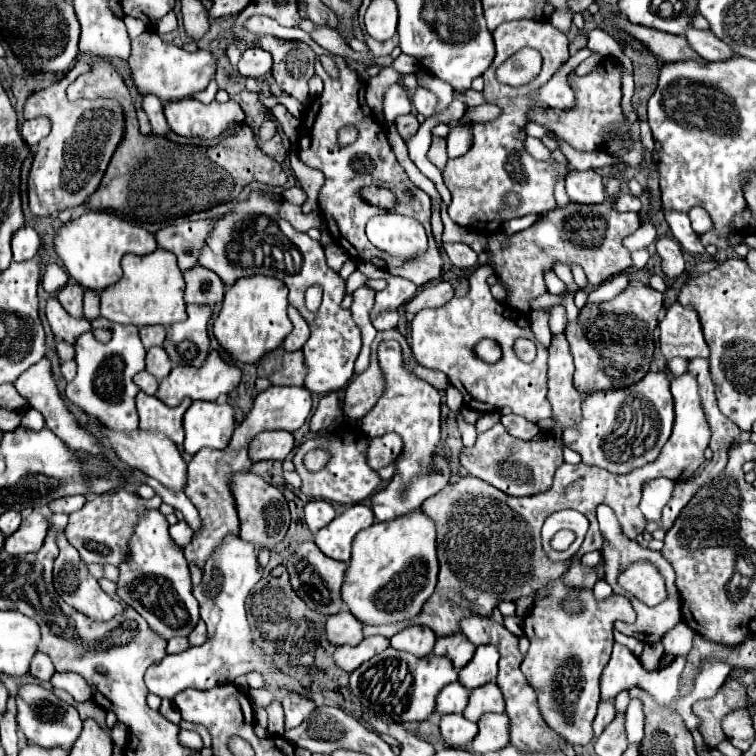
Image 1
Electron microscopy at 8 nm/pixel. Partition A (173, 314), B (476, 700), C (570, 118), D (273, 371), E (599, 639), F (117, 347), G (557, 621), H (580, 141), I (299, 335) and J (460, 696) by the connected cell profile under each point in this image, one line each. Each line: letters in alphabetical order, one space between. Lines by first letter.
A
B
C H
D
E G
F
I
J

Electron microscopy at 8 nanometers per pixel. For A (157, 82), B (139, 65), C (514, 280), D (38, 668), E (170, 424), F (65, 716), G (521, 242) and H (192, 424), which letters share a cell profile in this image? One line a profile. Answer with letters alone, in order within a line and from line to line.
A B
C G
D
E
F
H

